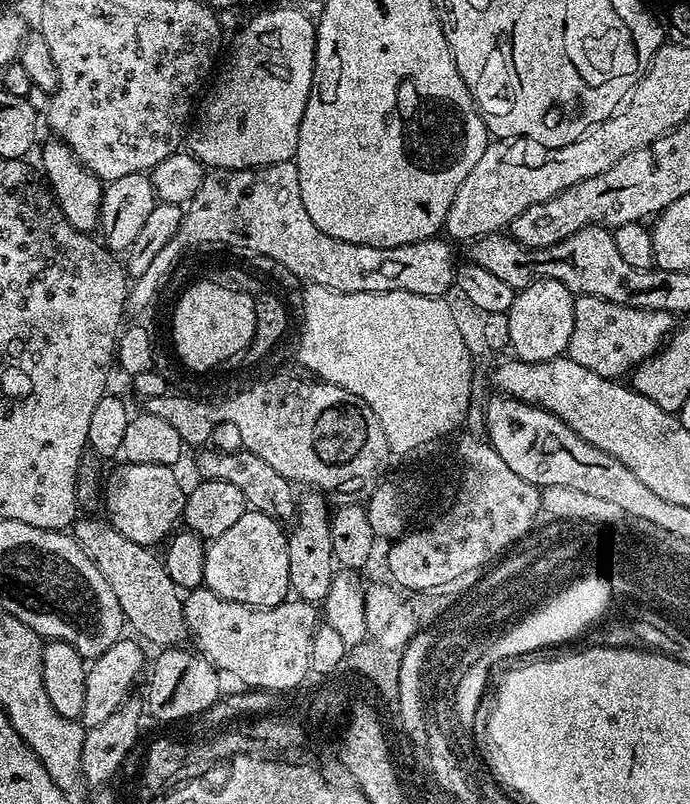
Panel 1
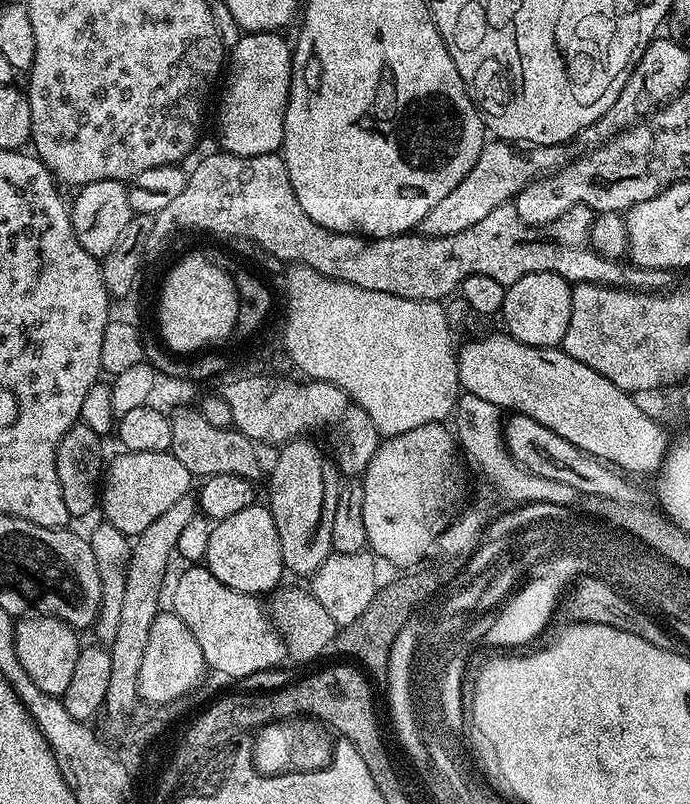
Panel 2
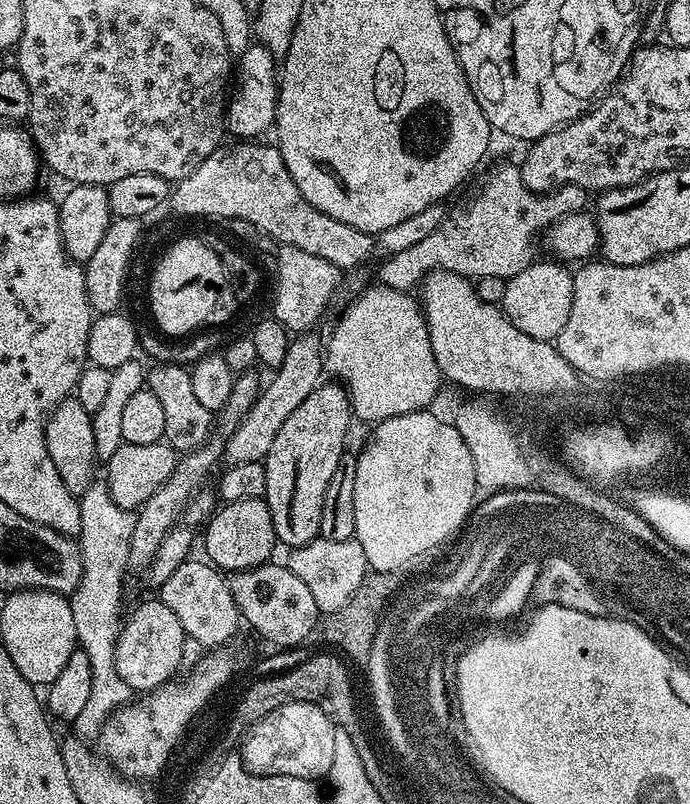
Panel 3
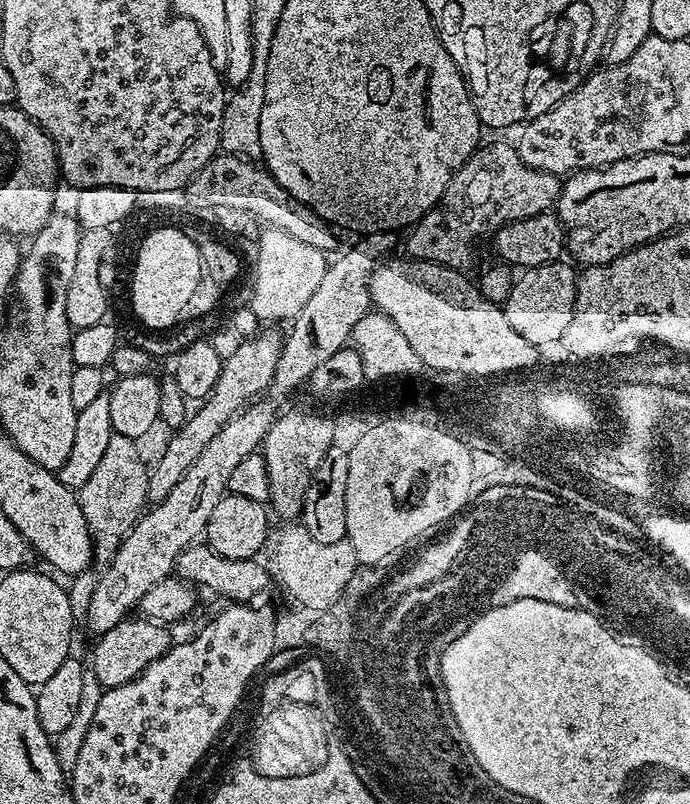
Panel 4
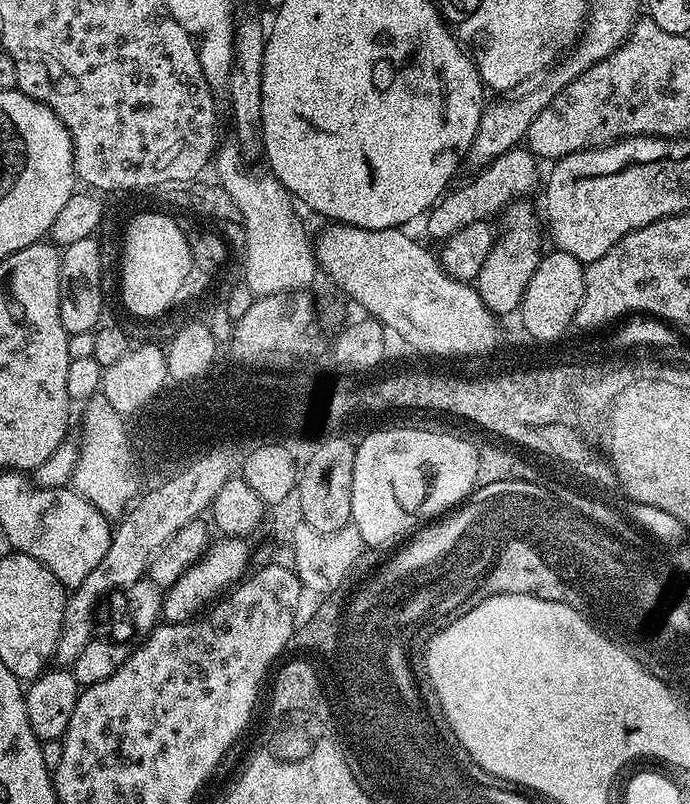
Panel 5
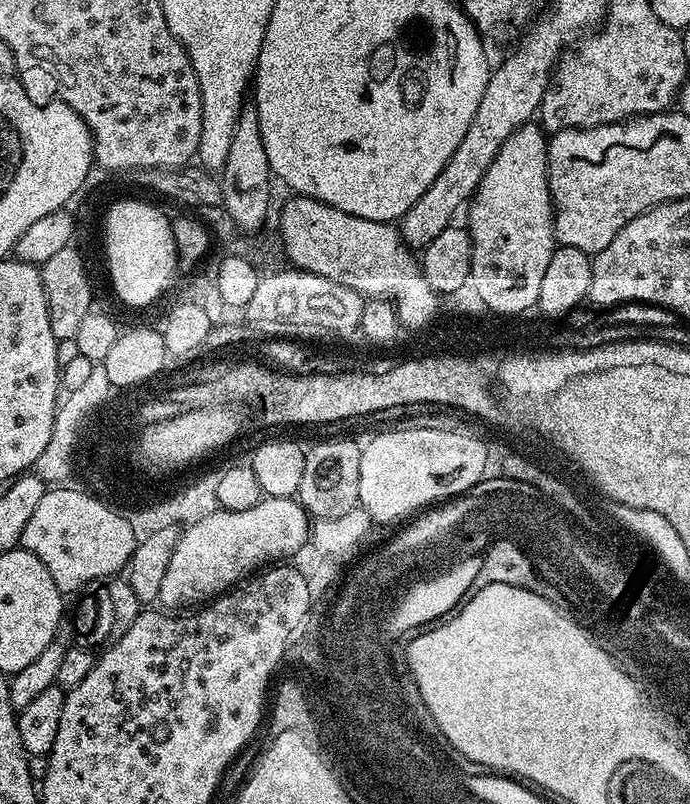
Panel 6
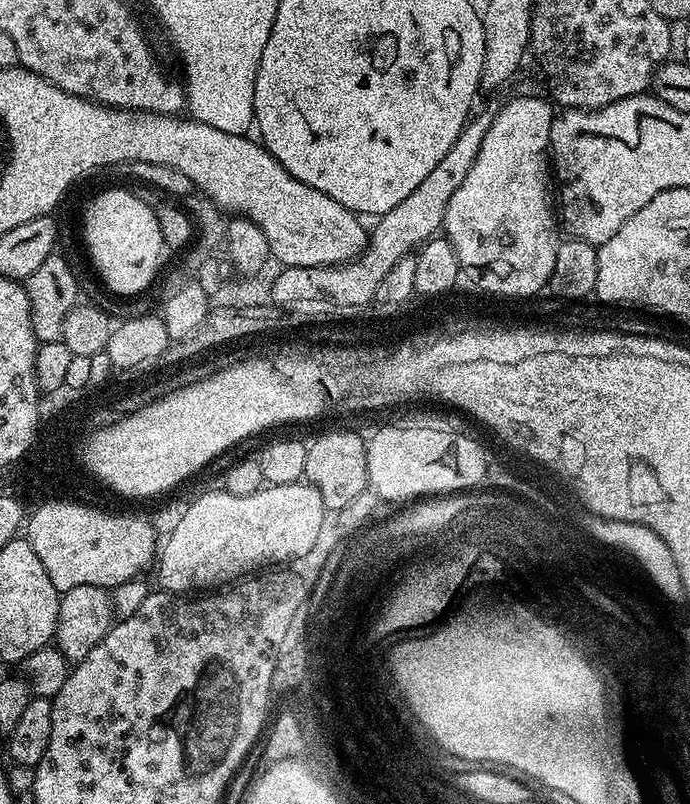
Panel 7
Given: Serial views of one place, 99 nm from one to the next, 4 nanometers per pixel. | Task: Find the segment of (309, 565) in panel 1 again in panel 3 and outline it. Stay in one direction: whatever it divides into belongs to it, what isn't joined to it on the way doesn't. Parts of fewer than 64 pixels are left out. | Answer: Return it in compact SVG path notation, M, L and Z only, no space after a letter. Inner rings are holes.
M339 382L331 383L321 383L310 398L282 422L274 446L270 446L262 461L266 470L266 490L262 499L270 510L277 541L292 550L299 550L320 536L326 490L340 459L346 455L344 443L348 440L348 427L354 424L348 391Z

